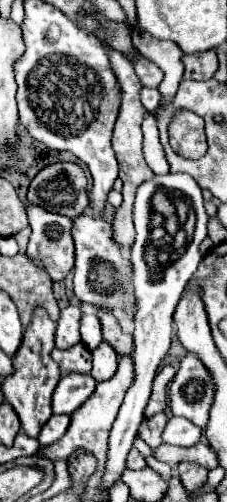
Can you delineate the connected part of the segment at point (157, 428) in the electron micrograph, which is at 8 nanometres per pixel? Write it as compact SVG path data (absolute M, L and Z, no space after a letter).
M159 412L159 414L151 416L151 418L145 418L141 422L141 426L139 426L139 438L145 440L149 446L157 448L159 444L163 444L161 432L163 432L165 424L167 424L167 416L163 412Z

